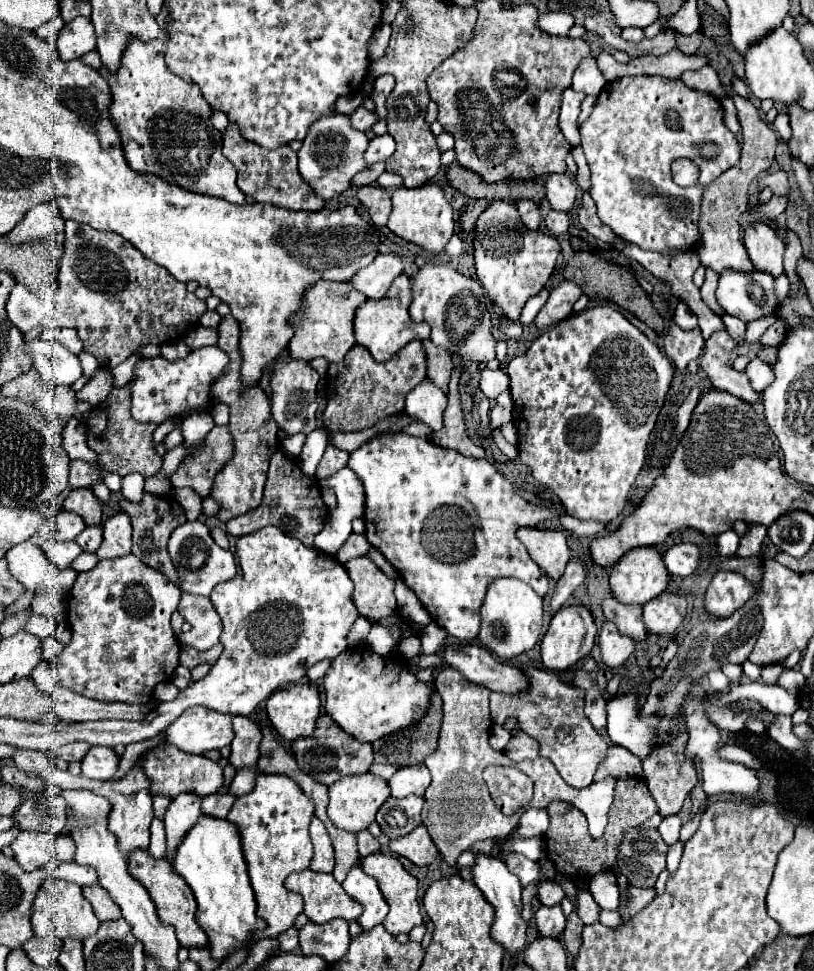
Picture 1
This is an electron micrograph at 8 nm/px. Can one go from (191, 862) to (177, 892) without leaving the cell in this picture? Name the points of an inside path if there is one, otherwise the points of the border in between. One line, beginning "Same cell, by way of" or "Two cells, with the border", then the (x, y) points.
Two cells, with the border (171, 860), (171, 866), (174, 868), (175, 874), (178, 874), (179, 878), (182, 878), (183, 882), (187, 883), (196, 900)

